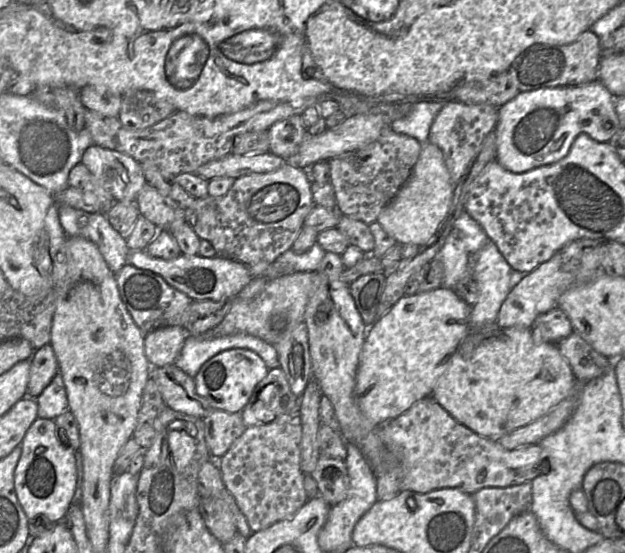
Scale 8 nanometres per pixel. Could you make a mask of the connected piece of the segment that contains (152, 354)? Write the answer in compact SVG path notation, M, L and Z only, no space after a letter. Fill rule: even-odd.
M183 326L162 327L146 334L144 353L150 365L159 368L174 364L189 336Z

